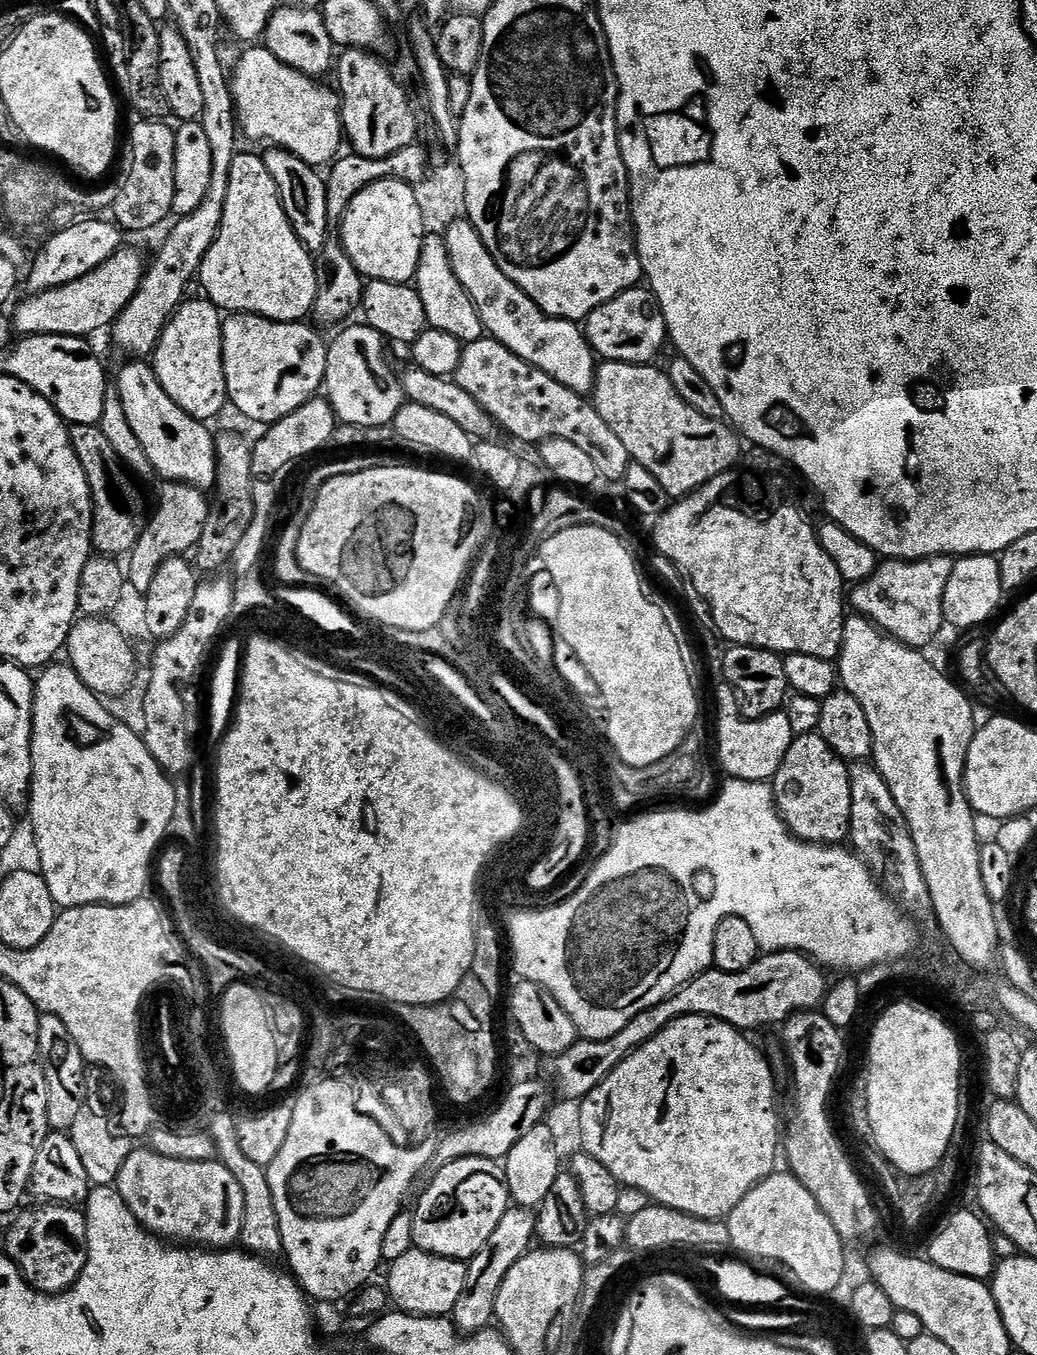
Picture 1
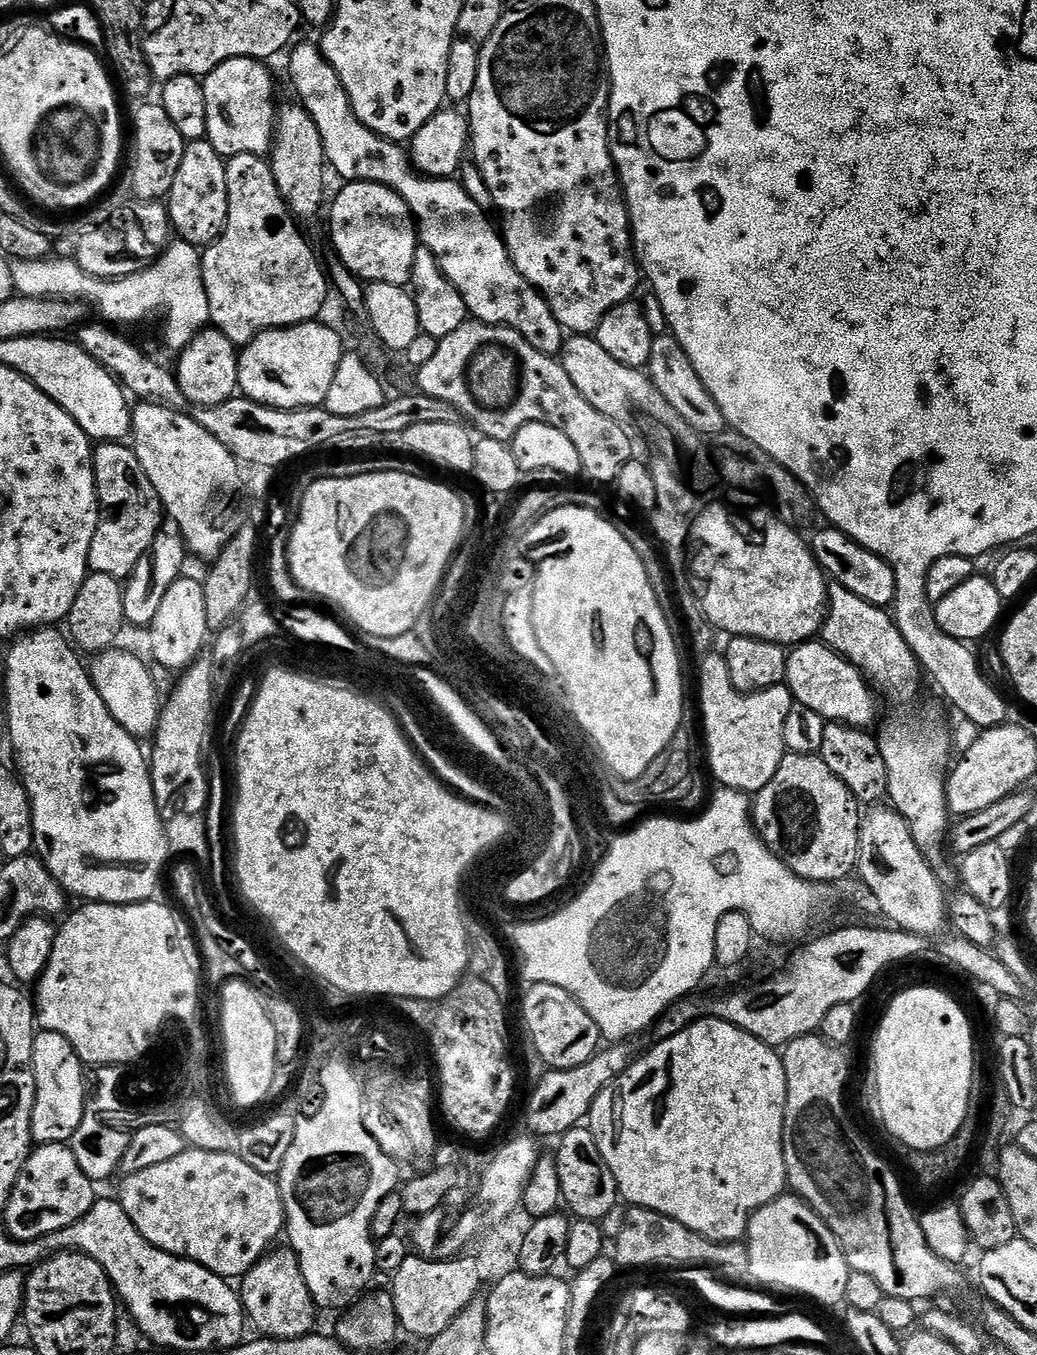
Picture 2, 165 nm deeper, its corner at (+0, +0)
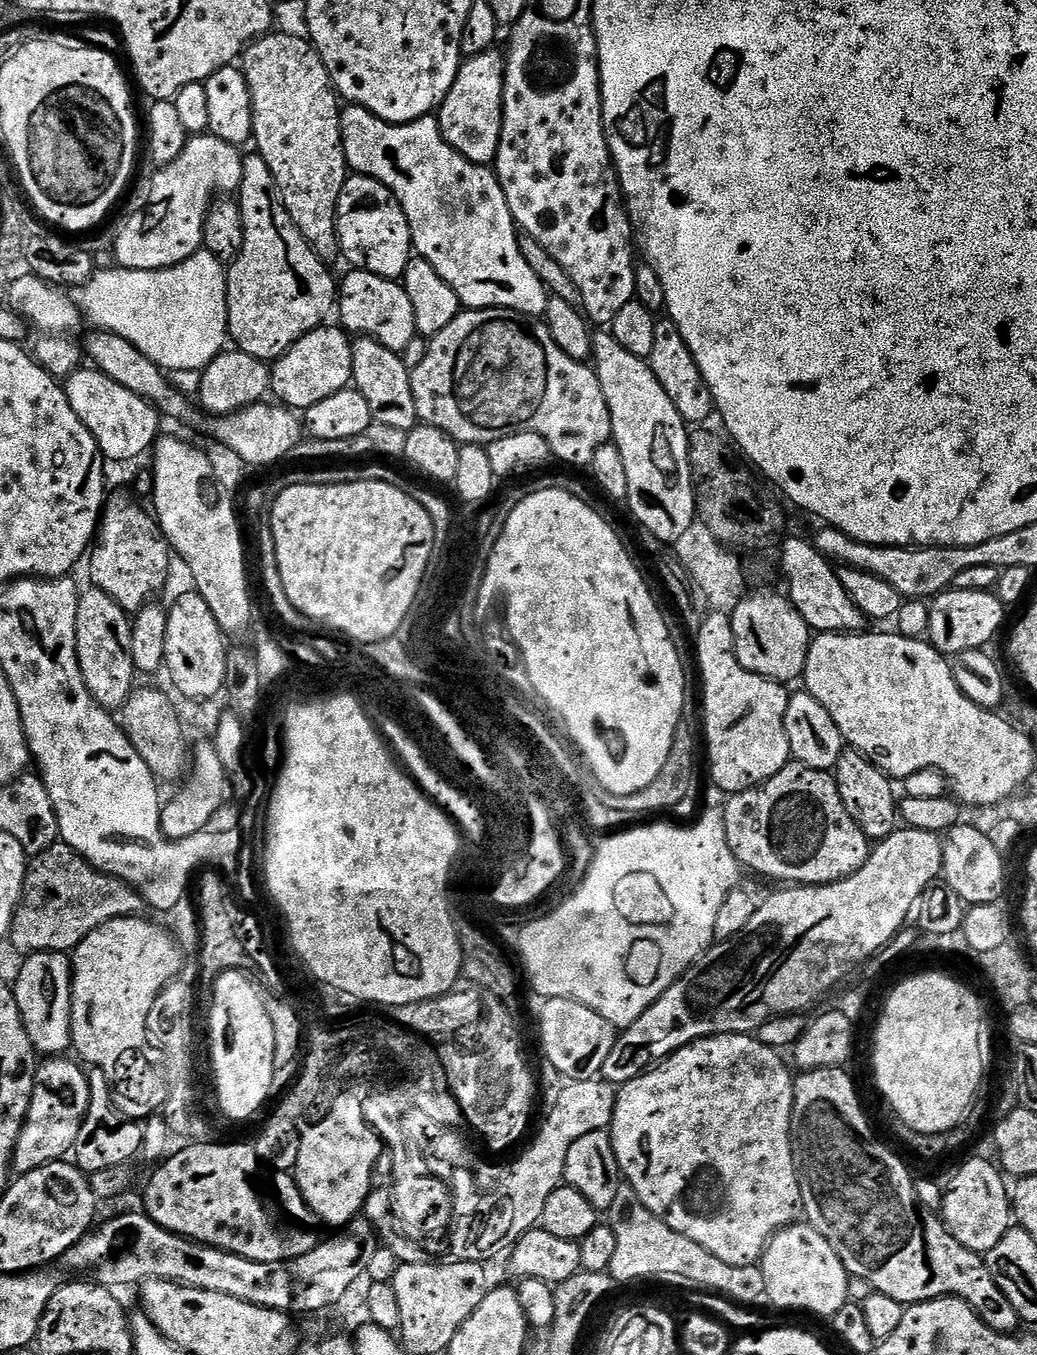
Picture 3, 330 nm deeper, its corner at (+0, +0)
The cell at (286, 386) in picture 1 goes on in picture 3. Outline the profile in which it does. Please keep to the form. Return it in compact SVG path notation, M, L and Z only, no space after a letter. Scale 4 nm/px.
M321 326L310 334L298 338L286 354L282 354L271 365L271 395L281 405L293 410L307 410L322 398L330 398L330 394L338 394L353 383L351 366L352 340L343 327L328 328Z

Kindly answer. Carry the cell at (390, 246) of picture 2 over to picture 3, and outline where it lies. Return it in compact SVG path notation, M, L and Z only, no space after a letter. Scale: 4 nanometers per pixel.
M349 175L340 195L340 205L336 207L336 225L343 259L352 263L353 269L378 274L387 280L396 280L403 277L406 266L414 259L412 246L412 231L408 225L406 214L402 206L394 198L394 194L382 182L369 176Z

